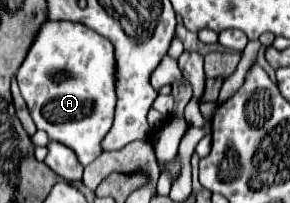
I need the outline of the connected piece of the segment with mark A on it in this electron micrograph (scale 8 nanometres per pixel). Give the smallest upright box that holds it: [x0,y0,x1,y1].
[16,21,116,165]

